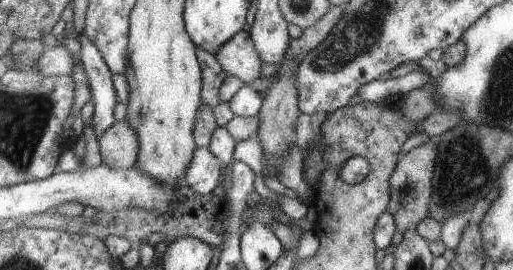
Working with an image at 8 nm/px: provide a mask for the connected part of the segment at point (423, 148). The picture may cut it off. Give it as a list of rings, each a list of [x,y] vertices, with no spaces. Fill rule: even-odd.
[[[430,139],[428,142],[410,150],[404,158],[400,160],[392,183],[393,198],[390,201],[388,211],[391,211],[397,219],[398,230],[404,234],[407,229],[418,228],[421,221],[430,215],[430,208],[434,195],[434,171],[436,171],[436,159],[438,159],[439,147],[438,139]]]

